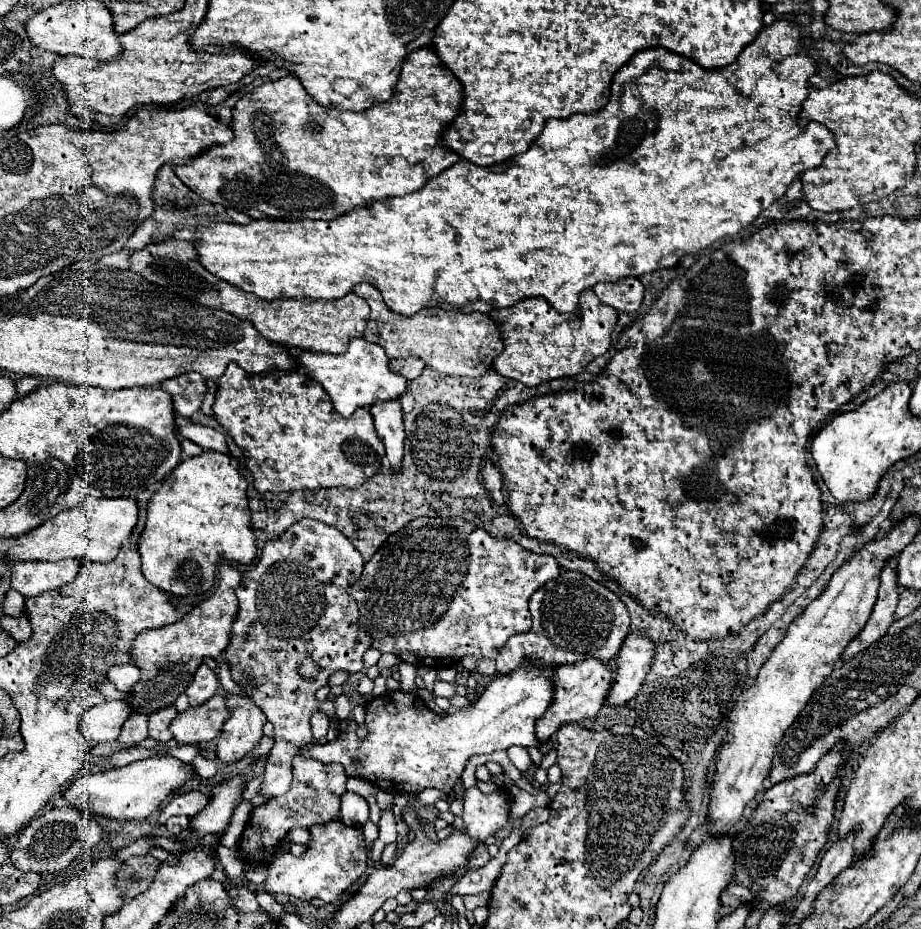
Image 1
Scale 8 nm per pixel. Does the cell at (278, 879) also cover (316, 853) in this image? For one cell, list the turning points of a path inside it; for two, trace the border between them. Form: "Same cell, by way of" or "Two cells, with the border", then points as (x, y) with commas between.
Same cell, by way of (279, 882)

